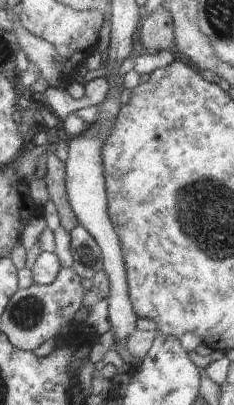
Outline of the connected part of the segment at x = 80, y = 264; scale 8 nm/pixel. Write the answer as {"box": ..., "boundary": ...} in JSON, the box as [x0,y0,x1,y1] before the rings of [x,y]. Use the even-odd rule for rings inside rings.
{"box":[70,224,103,279],"boundary":[[[78,224],[72,231],[70,249],[73,264],[71,268],[83,279],[93,279],[103,270],[103,255],[96,240],[87,229]]]}

